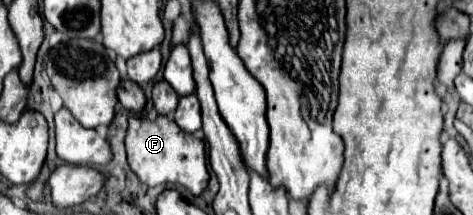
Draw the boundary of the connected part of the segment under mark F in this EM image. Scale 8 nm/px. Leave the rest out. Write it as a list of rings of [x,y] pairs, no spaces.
[[[130,116],[130,126],[126,132],[126,152],[128,164],[140,182],[146,186],[160,184],[178,184],[188,188],[194,196],[200,196],[210,180],[206,168],[206,148],[202,140],[196,140],[192,134],[180,130],[176,122],[168,116],[158,116],[156,122],[140,120]]]

